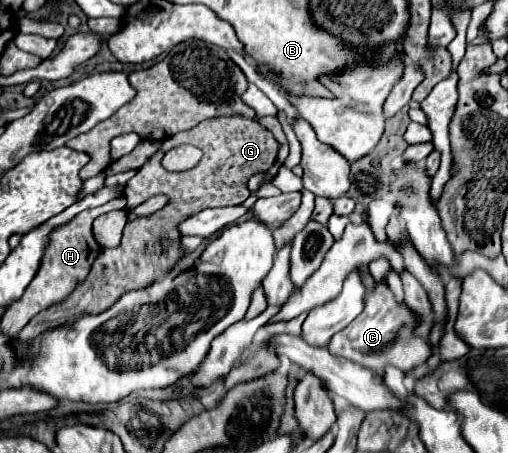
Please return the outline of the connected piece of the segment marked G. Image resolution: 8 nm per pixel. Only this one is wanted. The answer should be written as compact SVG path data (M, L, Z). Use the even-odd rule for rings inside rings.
M221 116L211 118L187 132L179 132L167 140L163 140L161 148L137 170L137 174L127 182L125 188L125 200L127 210L137 208L151 196L163 194L169 198L169 202L157 210L151 216L137 216L135 220L127 222L123 230L123 240L117 248L103 250L101 256L93 262L93 268L89 276L59 304L53 304L51 308L39 312L19 334L17 338L35 338L35 334L41 334L45 328L59 326L63 322L75 322L79 314L99 314L113 306L113 302L125 294L127 290L143 288L151 282L161 280L181 258L183 250L179 248L179 232L175 230L175 222L179 218L187 218L191 214L197 214L205 208L217 208L217 206L235 206L243 204L251 192L247 188L247 180L257 174L265 172L277 158L279 142L273 138L273 134L263 128L259 122L241 118L241 116ZM181 144L193 144L203 150L201 162L183 172L167 172L161 166L161 158L167 150L181 146ZM159 238L167 238L165 242L159 242Z

